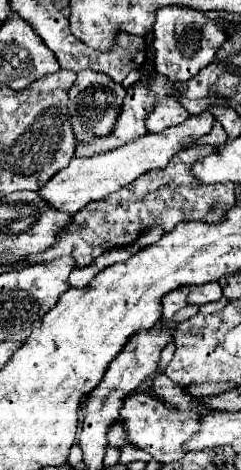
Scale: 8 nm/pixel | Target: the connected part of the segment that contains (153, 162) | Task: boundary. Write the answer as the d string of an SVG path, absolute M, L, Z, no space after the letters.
M205 111L201 115L195 115L193 119L177 125L177 127L169 127L169 129L165 129L161 133L145 135L145 137L129 141L127 145L117 147L113 151L107 151L107 153L101 153L101 155L93 155L93 157L87 157L87 159L75 159L73 157L71 165L61 169L61 173L55 173L55 177L51 181L47 181L37 193L41 195L41 199L51 209L75 215L87 203L109 197L111 193L119 191L121 187L133 183L139 175L151 171L151 169L157 169L157 167L159 169L167 167L169 159L175 153L179 153L181 149L189 147L189 143L199 139L201 135L209 133L211 125L213 125L213 115L209 111Z

